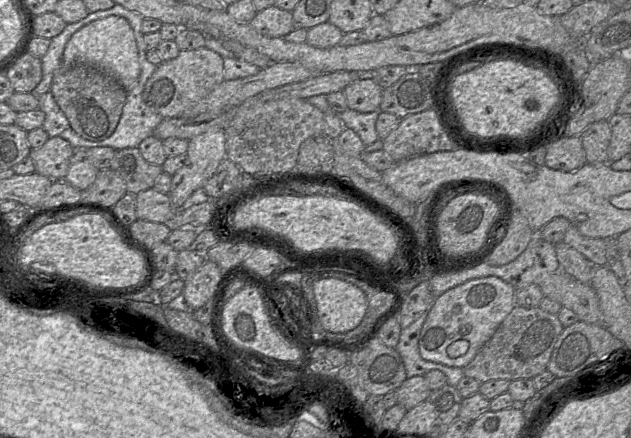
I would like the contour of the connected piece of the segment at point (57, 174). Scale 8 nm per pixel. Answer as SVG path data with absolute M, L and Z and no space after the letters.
M55 136L50 137L43 146L31 149L29 157L34 162L36 173L56 181L64 180L74 152L68 141Z

